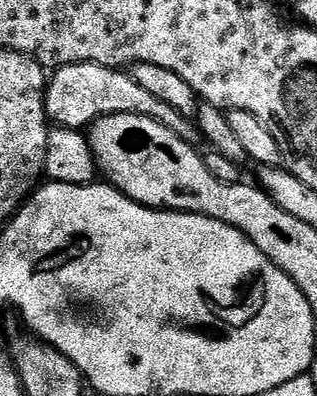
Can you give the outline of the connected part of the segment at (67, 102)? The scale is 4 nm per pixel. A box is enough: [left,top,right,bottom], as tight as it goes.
[46,62,200,143]

